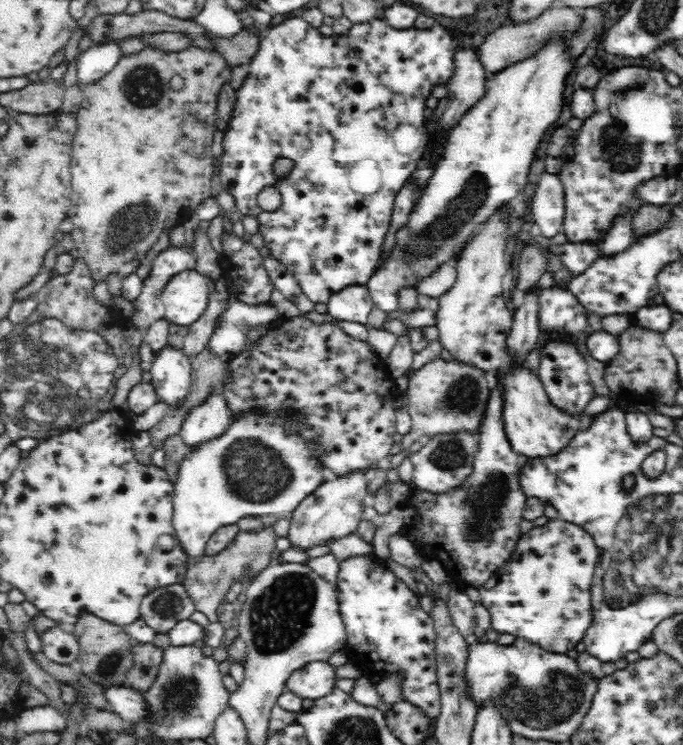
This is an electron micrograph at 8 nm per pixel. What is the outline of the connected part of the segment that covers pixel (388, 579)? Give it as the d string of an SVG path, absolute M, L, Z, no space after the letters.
M376 556L347 558L340 565L337 590L340 613L347 632L346 651L349 661L361 667L363 678L378 676L379 680L386 678L392 672L401 672L403 676L400 700L414 703L423 714L436 720L441 710L440 691L435 664L435 641L437 634L435 623L428 612L420 606L420 595L417 595L396 574L389 573L381 560Z

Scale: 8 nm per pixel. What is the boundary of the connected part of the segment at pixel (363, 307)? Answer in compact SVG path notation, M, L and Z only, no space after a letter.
M365 284L348 286L332 294L327 302L327 310L332 318L360 322L366 326L372 307L373 302Z

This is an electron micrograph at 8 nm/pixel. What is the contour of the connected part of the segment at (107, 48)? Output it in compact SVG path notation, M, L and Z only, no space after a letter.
M118 41L96 43L92 48L84 50L76 60L77 84L88 86L96 77L99 78L112 70L121 56L122 48Z

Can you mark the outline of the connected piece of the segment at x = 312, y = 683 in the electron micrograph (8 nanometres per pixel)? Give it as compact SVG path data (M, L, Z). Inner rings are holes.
M316 661L295 670L285 683L285 689L314 701L332 694L337 689L336 682L338 682L336 666Z

